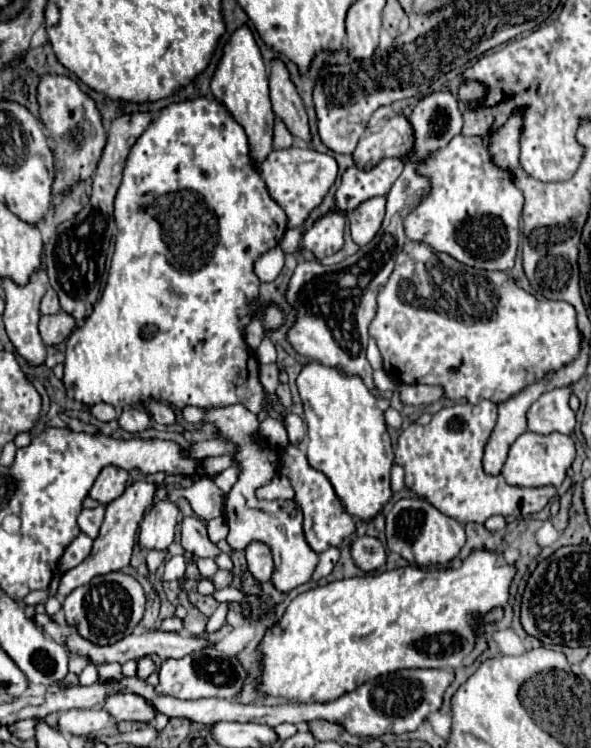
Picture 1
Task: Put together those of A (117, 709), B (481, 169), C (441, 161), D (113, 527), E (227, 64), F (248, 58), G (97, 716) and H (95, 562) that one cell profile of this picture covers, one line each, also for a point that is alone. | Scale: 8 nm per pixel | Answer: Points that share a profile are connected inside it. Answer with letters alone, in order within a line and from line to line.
A
B C
D H
E F
G

